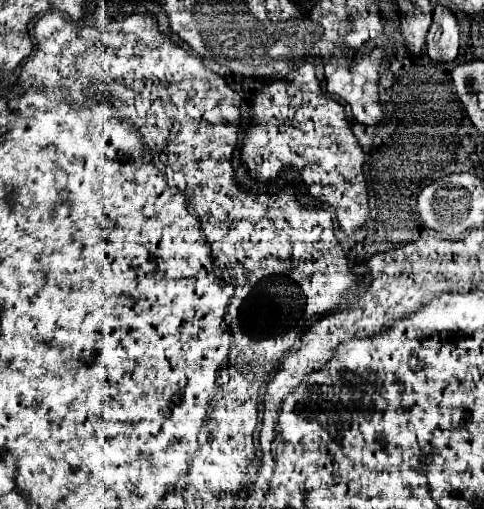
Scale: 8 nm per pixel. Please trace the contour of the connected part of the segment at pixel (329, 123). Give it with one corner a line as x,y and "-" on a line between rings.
311,63
291,71
285,79
277,79
267,83
251,105
253,123
245,133
243,147
239,161
247,167
247,173
259,181
273,181
279,177
283,169
297,169
301,177
301,185
305,193
329,207
337,213
338,226
347,237
351,237
357,229
363,229
367,223
369,211
369,195
367,195
367,181
363,173
365,153
351,133
349,121
345,117
345,107
335,101
327,91
321,89
321,83
315,75
315,67

